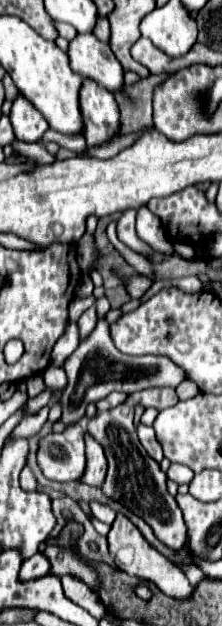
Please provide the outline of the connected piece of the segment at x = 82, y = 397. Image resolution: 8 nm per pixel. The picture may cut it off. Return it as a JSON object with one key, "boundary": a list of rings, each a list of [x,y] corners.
{"boundary":[[[106,297],[96,300],[96,312],[98,312],[98,324],[90,332],[88,338],[84,338],[78,348],[64,360],[62,368],[68,376],[68,386],[62,396],[62,422],[66,426],[76,424],[82,420],[84,410],[90,402],[98,402],[106,398],[110,392],[126,392],[134,394],[142,388],[152,386],[172,386],[176,388],[184,380],[184,370],[180,370],[170,358],[160,356],[140,356],[140,358],[128,358],[128,354],[120,354],[116,350],[112,338],[108,336],[108,322],[106,314],[110,310],[110,303]]]}

